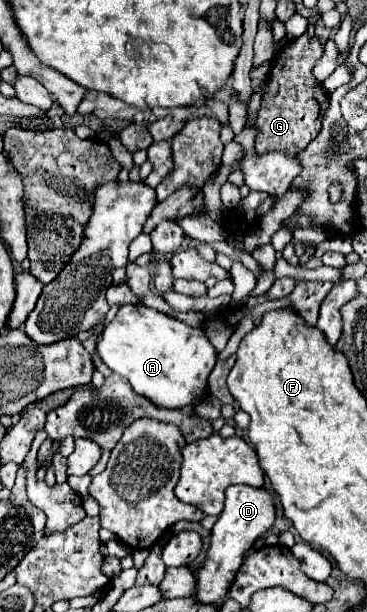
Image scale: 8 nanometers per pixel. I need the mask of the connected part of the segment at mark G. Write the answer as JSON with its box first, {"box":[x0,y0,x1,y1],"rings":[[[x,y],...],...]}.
{"box":[257,33,329,157],"rings":[[[303,33],[301,37],[293,39],[287,51],[279,51],[275,55],[267,79],[267,91],[261,99],[261,109],[257,117],[257,153],[281,151],[287,157],[295,157],[301,149],[307,147],[311,139],[317,137],[317,121],[323,119],[329,105],[329,95],[323,83],[317,81],[313,75],[313,67],[321,55],[323,45],[319,37],[309,37],[309,33]]]}

